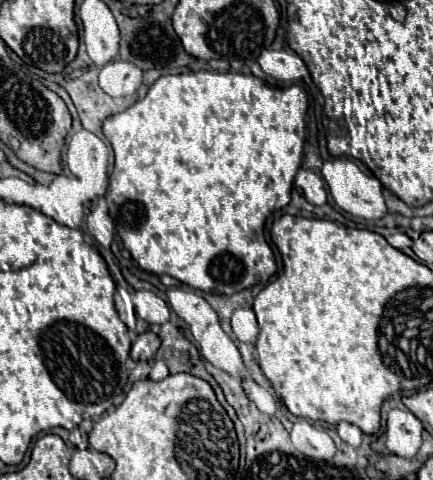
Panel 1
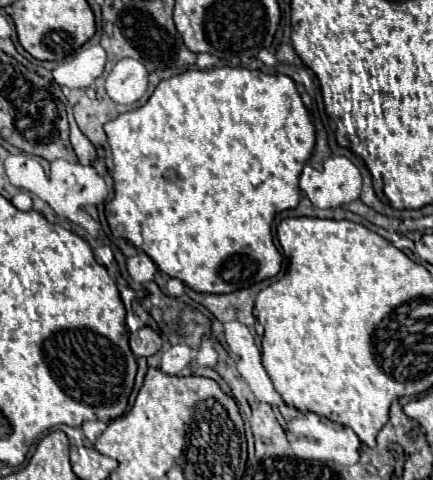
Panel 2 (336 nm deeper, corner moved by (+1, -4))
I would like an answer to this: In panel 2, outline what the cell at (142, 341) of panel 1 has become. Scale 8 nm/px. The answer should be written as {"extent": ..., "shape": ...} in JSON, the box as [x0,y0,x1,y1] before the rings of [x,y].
{"extent":[130,326,162,358],"shape":[[[144,326],[144,328],[130,334],[130,348],[136,358],[154,356],[162,348],[162,338],[156,330]]]}

